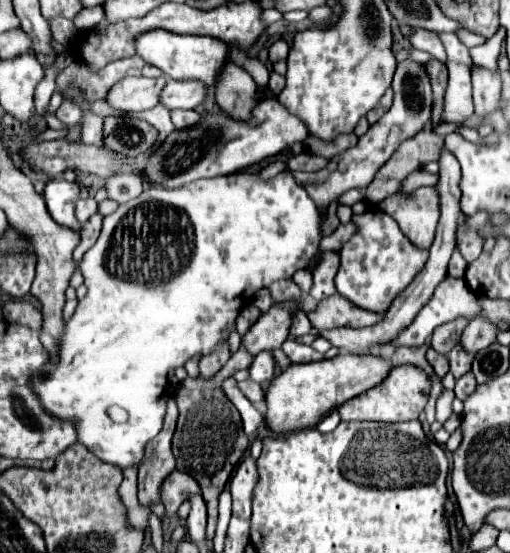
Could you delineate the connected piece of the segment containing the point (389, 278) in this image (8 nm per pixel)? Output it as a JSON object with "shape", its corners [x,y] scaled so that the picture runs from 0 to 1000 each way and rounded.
{"shape":[[[743,376],[720,380],[716,387],[696,387],[692,401],[700,409],[700,420],[665,452],[669,481],[657,499],[657,521],[669,535],[688,542],[704,557],[751,568],[755,561],[763,561],[775,535],[794,517],[802,517],[814,495],[833,481],[841,456],[814,448],[767,398],[767,391],[759,391]]]}

